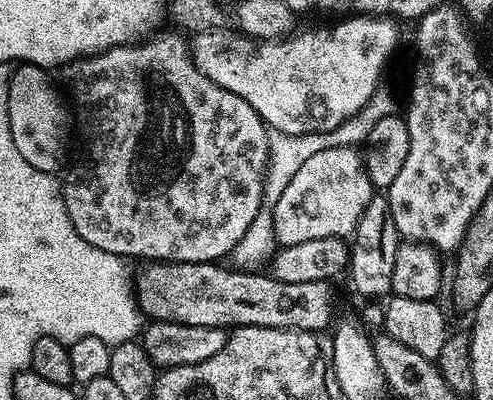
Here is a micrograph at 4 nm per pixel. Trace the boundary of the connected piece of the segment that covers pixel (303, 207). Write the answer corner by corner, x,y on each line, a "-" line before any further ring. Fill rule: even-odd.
349,144
324,148
324,152
316,152
316,156
308,156
304,164
296,171
296,176
288,180
288,188
280,192
276,204
272,208
274,215
274,240
282,246
304,244
306,240
324,240
325,238
345,239
353,235
356,224
368,208
368,204
376,196
376,188
368,180
366,159
358,154

